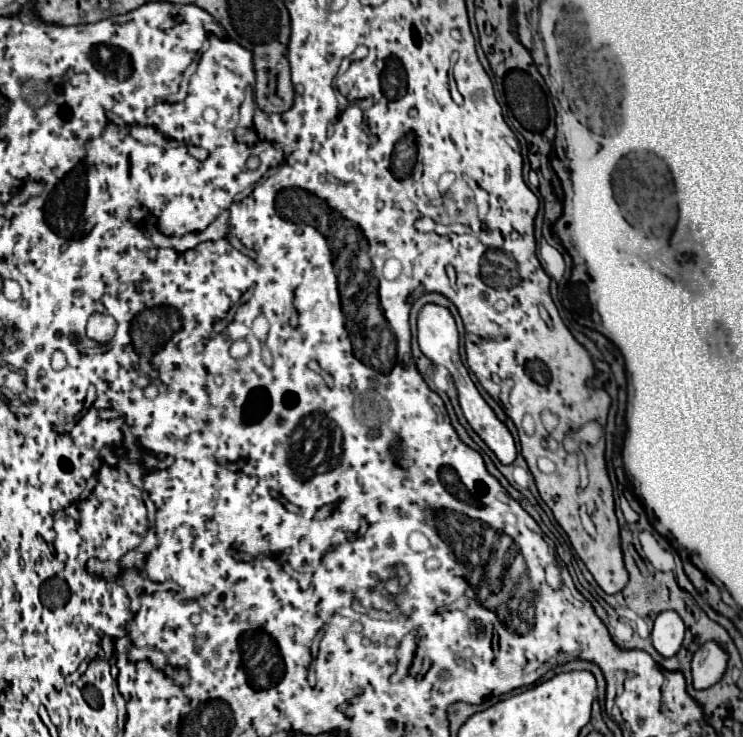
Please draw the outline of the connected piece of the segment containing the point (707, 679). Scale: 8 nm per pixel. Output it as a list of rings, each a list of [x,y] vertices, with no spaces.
[[[705,642],[699,646],[699,650],[693,654],[691,660],[691,678],[693,678],[693,688],[695,690],[705,690],[719,682],[727,668],[727,654],[715,644],[715,642]]]

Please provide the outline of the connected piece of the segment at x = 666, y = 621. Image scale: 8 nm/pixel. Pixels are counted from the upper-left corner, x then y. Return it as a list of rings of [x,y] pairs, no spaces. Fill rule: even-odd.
[[[667,610],[655,618],[651,630],[651,642],[661,656],[665,658],[675,656],[677,650],[681,648],[683,636],[685,636],[685,624],[677,612]]]

